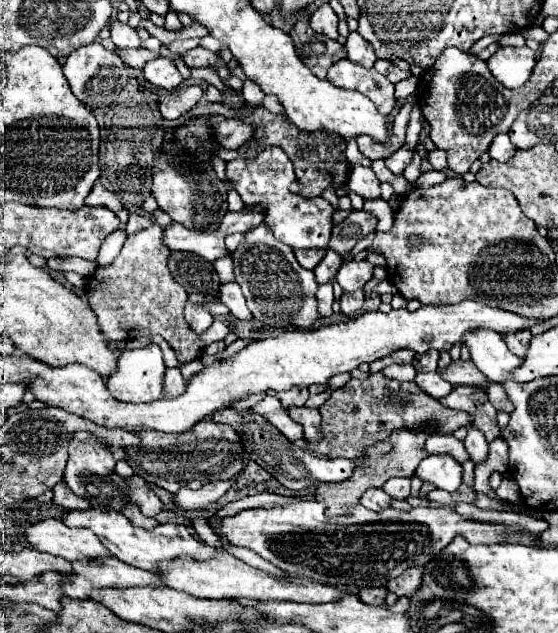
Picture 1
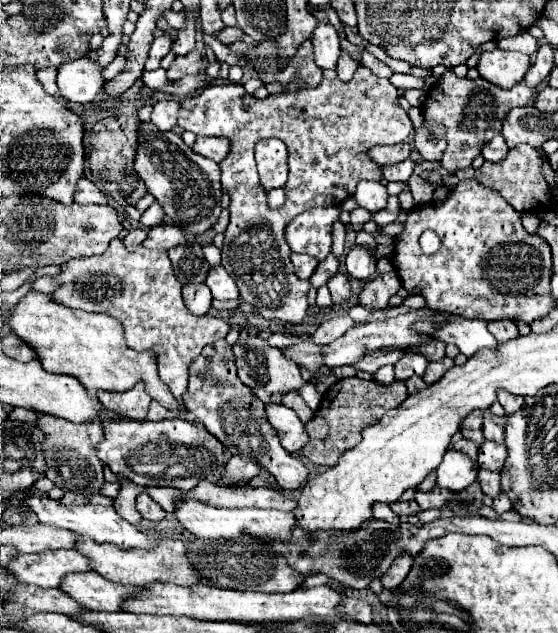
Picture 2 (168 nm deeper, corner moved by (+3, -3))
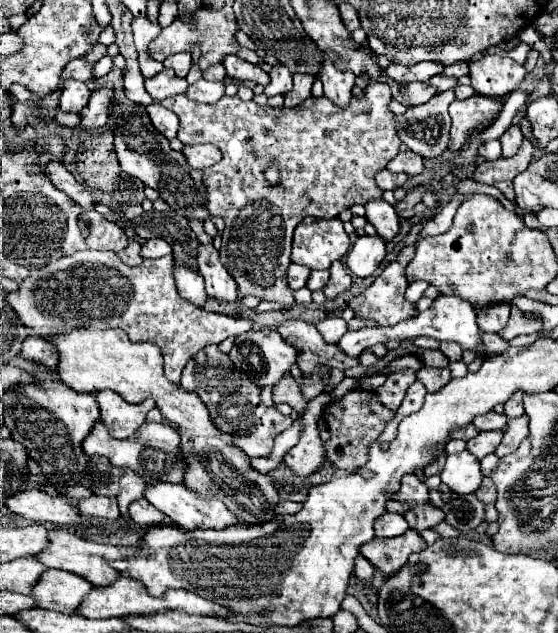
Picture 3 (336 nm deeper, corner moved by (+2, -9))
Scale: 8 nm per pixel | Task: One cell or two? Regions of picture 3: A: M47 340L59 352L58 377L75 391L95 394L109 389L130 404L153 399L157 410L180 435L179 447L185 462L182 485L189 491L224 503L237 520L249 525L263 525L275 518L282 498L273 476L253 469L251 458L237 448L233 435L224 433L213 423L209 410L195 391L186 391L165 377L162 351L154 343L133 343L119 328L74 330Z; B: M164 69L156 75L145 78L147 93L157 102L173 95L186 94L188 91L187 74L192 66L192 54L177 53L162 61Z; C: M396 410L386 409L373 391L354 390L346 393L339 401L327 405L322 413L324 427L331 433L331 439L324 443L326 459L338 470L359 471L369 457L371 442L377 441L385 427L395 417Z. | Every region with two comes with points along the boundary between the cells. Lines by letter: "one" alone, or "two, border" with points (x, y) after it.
A: one
B: two, border (164, 68), (167, 67), (178, 77), (185, 79)
C: one

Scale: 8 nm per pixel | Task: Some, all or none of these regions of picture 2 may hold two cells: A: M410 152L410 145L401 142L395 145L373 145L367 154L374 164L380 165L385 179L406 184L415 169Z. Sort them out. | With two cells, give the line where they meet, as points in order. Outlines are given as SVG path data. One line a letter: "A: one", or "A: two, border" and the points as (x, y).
A: two, border (409, 158), (386, 164), (382, 168)

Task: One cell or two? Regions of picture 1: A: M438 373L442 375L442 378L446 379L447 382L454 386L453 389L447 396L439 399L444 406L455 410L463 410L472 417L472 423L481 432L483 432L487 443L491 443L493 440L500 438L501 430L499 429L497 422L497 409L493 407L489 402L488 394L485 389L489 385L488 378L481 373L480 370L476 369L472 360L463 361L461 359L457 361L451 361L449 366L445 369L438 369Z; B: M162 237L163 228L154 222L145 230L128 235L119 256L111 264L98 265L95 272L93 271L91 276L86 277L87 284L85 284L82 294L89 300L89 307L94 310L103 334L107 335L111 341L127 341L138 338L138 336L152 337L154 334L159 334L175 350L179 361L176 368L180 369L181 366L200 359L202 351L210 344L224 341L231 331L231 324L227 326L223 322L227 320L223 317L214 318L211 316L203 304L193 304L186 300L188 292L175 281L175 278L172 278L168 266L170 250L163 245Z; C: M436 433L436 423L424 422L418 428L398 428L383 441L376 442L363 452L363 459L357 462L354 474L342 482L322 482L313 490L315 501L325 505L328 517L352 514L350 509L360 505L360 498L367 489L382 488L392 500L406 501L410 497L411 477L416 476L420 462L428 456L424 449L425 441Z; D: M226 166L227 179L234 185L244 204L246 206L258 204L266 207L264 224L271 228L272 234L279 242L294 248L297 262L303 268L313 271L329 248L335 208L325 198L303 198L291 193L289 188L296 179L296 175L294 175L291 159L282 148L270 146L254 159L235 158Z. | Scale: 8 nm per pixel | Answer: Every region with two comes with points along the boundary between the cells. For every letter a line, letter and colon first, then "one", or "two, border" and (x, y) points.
A: two, border (454, 386), (472, 385), (481, 387), (484, 390)
B: two, border (186, 300), (183, 305), (183, 317), (197, 333), (206, 329), (215, 318)
C: two, border (410, 478), (403, 476), (391, 477), (382, 487)
D: two, border (294, 249), (317, 247), (325, 251)

